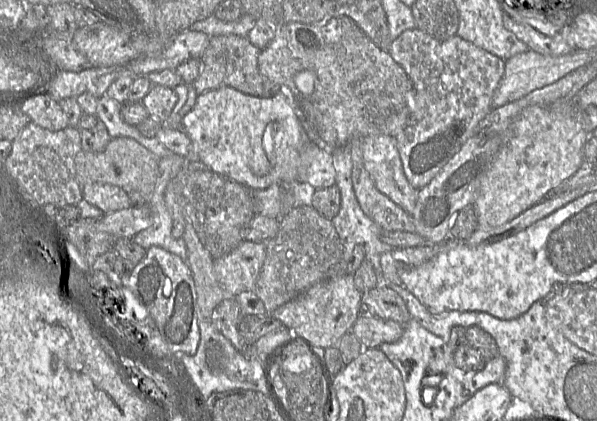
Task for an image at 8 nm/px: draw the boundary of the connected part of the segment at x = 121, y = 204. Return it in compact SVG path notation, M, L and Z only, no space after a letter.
M95 183L85 185L81 190L83 199L103 213L112 213L132 206L128 193L115 185Z

